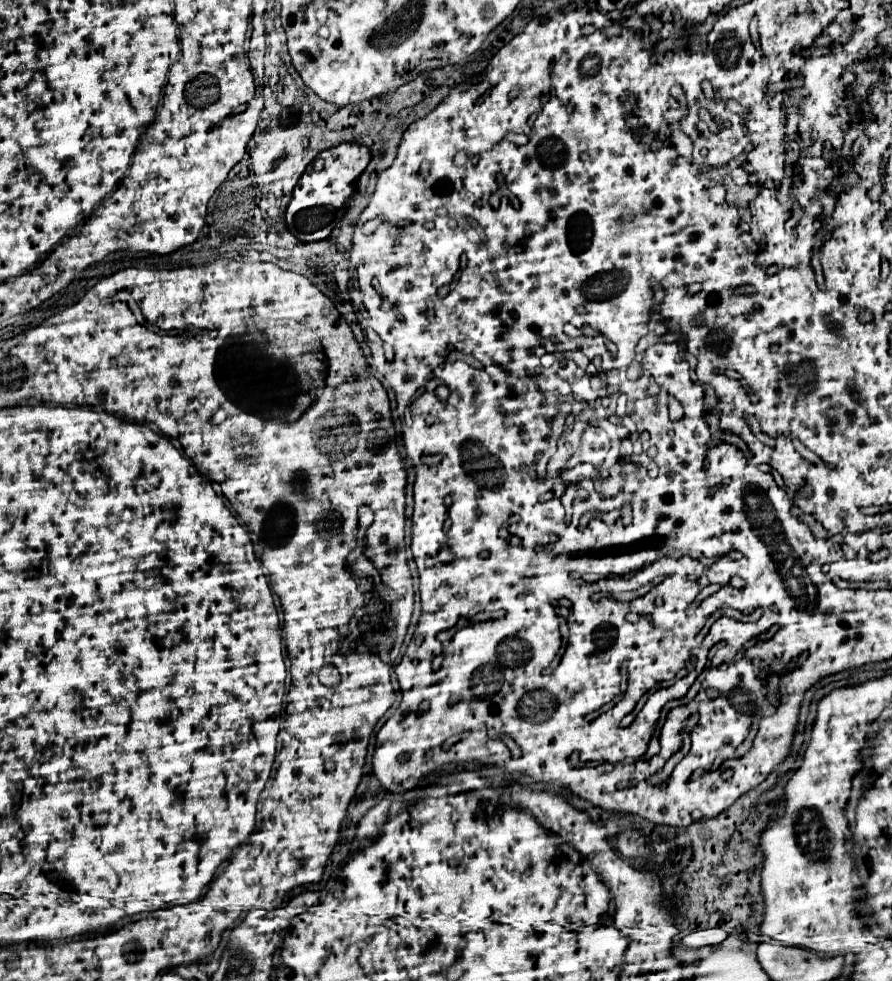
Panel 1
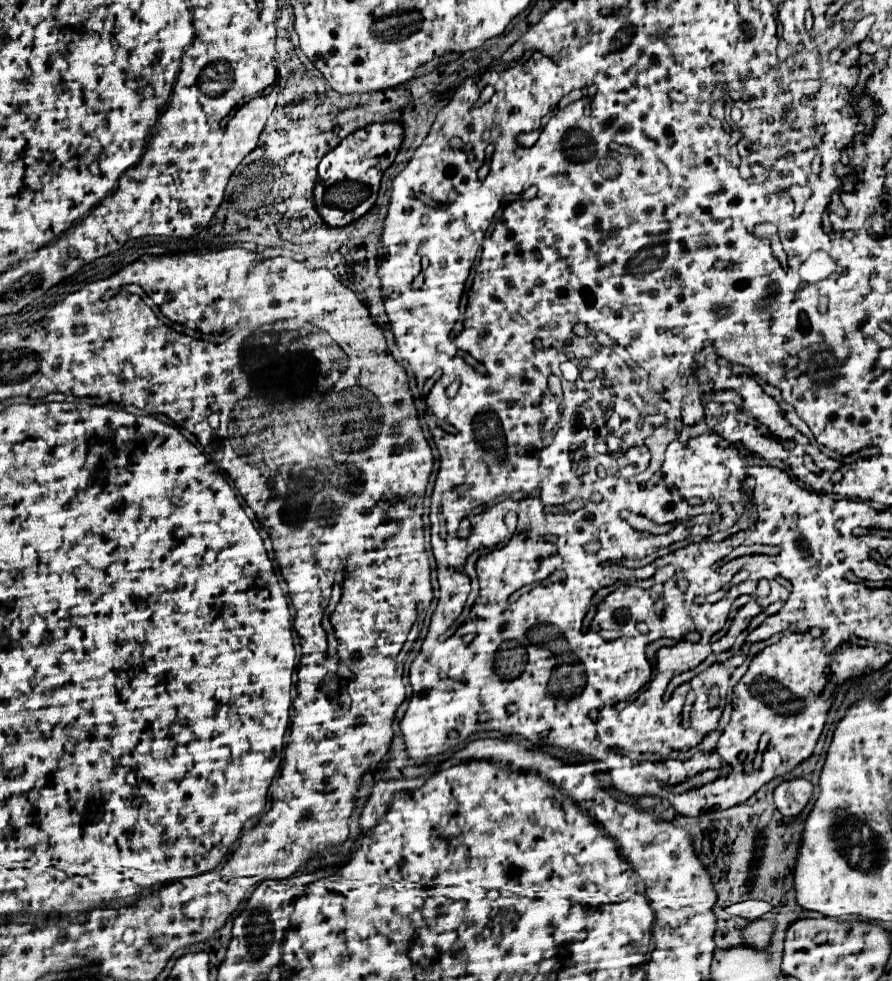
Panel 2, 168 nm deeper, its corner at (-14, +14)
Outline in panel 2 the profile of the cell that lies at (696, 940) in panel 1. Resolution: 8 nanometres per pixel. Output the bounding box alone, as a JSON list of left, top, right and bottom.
[726,899,772,921]

